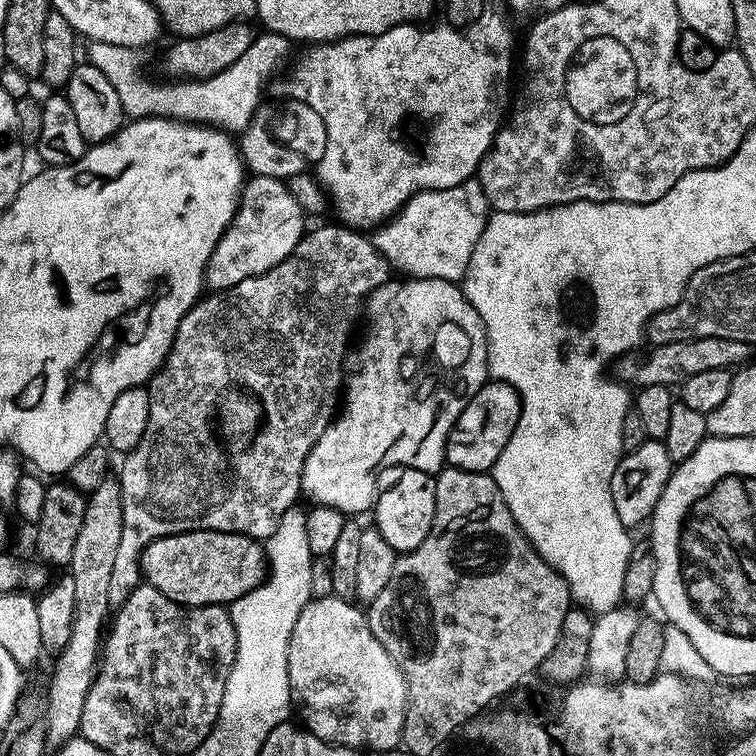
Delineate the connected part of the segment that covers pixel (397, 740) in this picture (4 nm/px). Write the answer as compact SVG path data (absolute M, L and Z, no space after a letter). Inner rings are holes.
M335 594L327 595L317 595L309 600L302 614L298 614L298 622L294 622L294 630L290 634L288 667L291 672L288 681L293 705L298 712L300 708L303 727L327 744L340 744L357 750L377 748L384 754L391 753L401 743L404 734L404 715L408 709L406 678L382 642L374 638L367 615L359 612L352 600L343 600ZM340 724L346 724L352 736L344 736L340 732Z

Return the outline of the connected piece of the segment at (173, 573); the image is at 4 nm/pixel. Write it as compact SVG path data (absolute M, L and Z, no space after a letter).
M183 532L150 542L140 556L140 575L150 586L166 594L166 598L186 608L201 608L207 604L230 606L265 579L266 552L261 541L253 540L251 536L239 536L236 532Z

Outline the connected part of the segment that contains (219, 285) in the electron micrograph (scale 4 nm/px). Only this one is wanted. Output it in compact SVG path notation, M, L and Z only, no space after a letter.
M253 175L240 192L240 204L230 226L223 232L218 246L212 248L210 262L204 271L205 285L212 292L221 292L246 278L266 274L266 270L278 266L278 262L298 246L306 234L304 221L304 209L285 181Z

